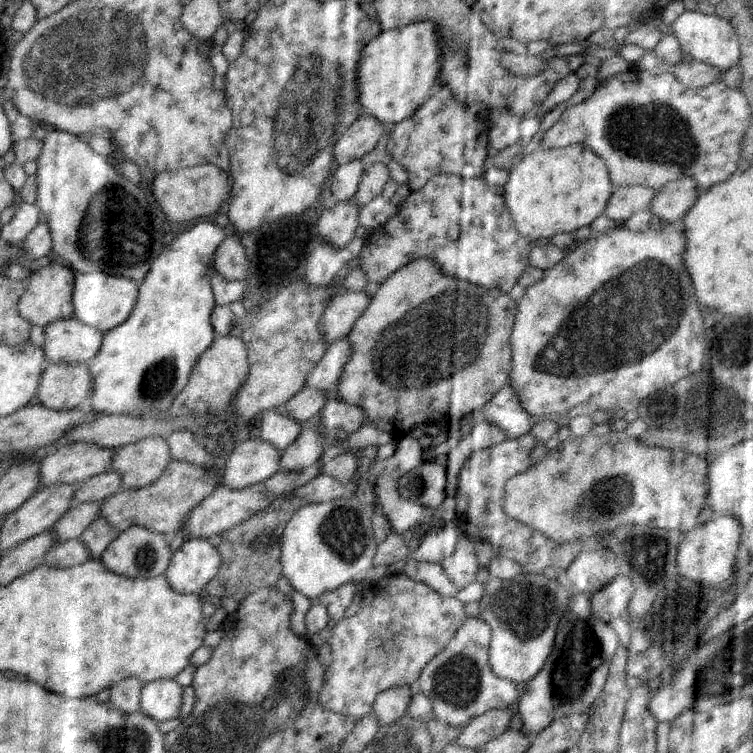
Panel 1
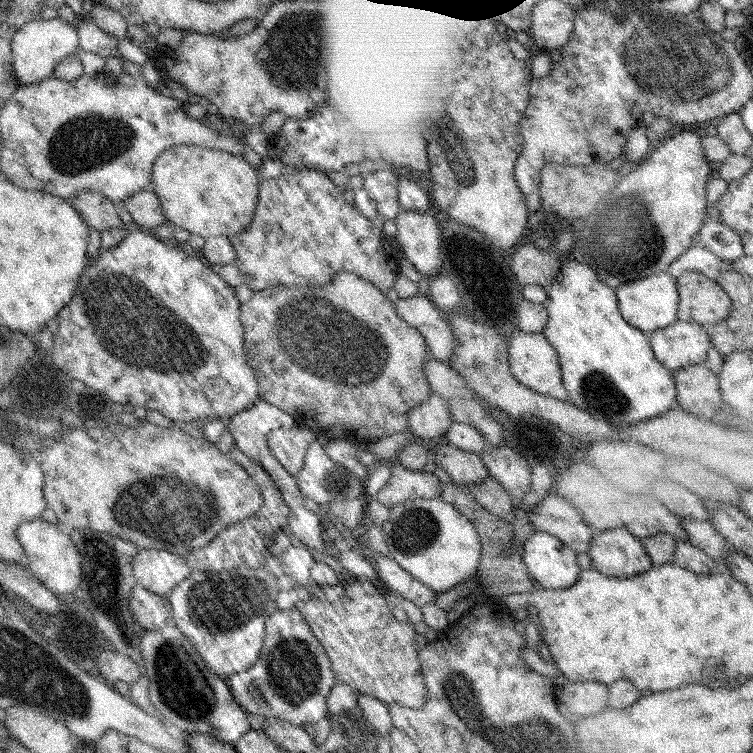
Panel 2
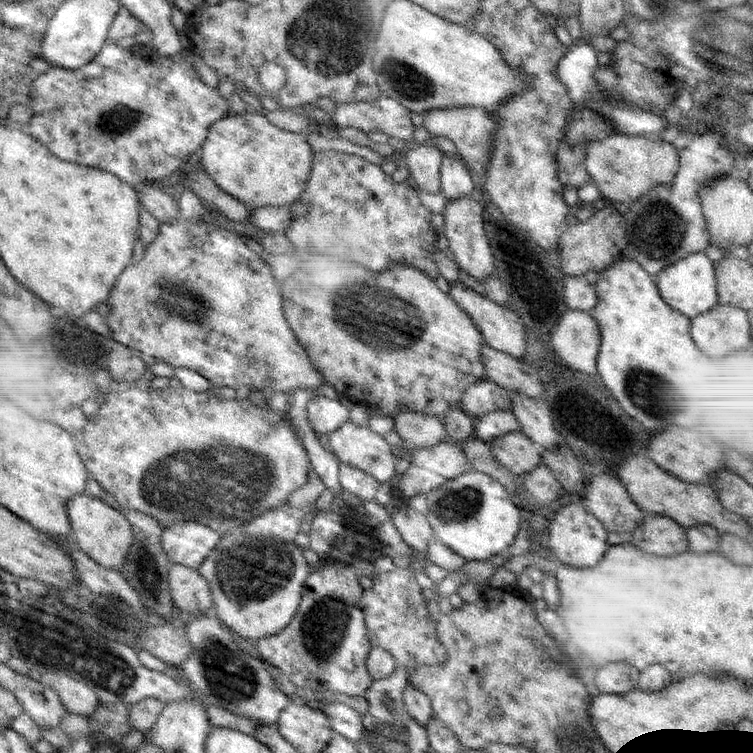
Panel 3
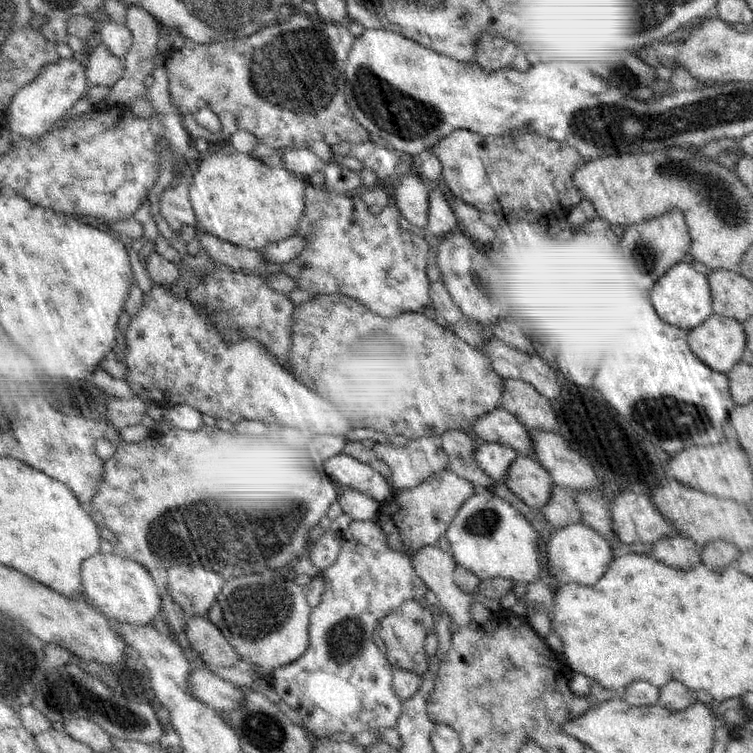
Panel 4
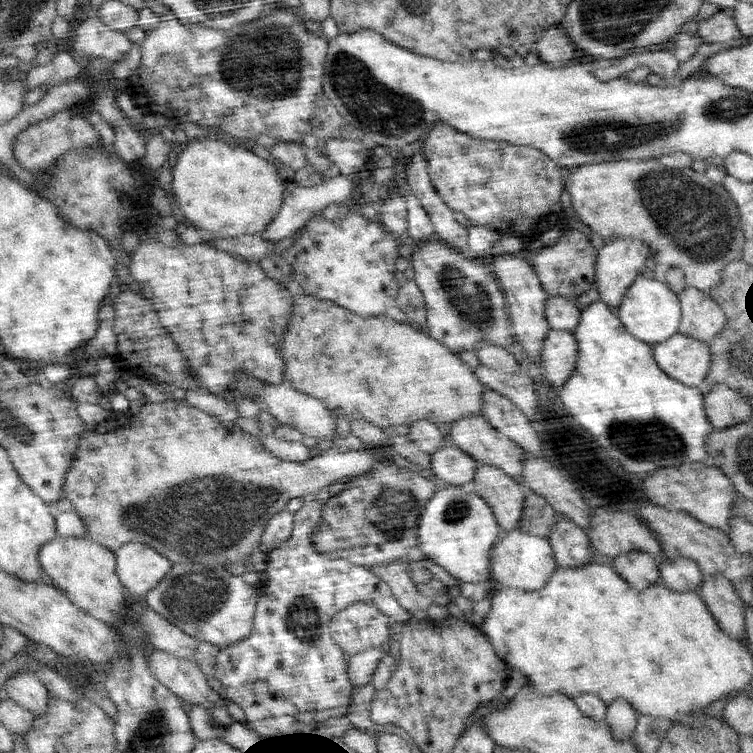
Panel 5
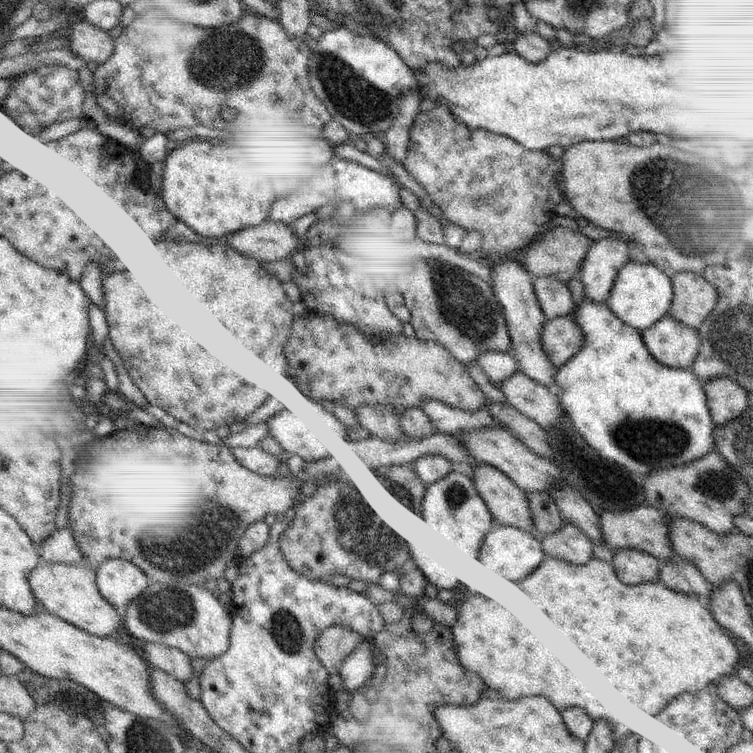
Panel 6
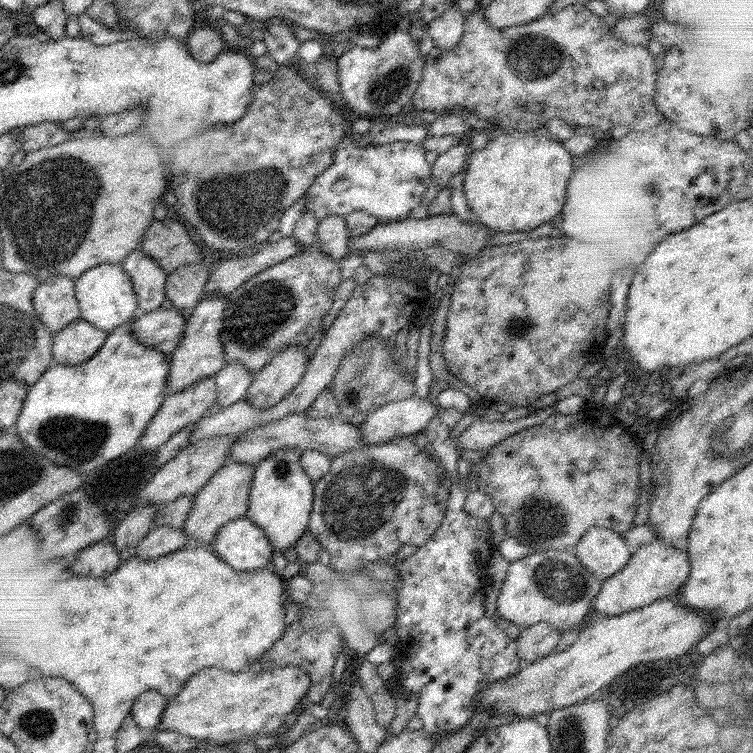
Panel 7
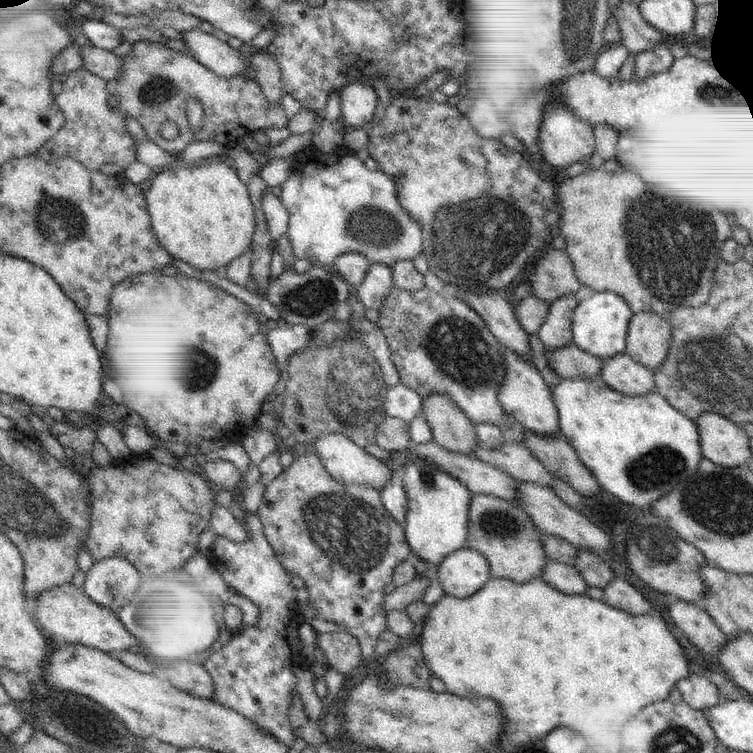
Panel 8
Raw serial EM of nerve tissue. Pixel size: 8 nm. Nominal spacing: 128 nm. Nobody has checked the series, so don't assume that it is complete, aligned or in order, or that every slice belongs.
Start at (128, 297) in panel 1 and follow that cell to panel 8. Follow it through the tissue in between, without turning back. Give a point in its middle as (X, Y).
(600, 324)

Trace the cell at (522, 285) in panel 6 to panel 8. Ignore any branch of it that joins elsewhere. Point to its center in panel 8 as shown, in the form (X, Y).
(526, 398)

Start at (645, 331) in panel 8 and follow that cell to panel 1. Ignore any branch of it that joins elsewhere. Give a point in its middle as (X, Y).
(47, 297)

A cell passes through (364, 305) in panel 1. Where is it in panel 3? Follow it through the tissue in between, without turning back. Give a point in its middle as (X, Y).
(502, 328)

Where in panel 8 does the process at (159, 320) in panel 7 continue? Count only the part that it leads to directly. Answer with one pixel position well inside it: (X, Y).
(571, 364)

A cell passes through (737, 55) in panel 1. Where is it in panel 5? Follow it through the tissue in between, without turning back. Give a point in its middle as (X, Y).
(0, 105)

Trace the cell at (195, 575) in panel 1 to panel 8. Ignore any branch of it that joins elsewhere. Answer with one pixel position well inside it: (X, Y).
(462, 574)

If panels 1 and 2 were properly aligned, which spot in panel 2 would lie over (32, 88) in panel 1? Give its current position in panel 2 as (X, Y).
(720, 88)

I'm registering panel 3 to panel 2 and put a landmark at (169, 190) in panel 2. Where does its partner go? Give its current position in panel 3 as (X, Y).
(211, 161)

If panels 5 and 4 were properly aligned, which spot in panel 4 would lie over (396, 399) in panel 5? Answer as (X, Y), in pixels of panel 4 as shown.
(433, 402)

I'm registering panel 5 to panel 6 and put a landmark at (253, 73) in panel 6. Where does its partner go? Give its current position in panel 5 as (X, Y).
(273, 77)

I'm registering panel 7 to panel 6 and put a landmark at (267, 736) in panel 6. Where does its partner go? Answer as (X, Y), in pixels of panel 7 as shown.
(449, 705)

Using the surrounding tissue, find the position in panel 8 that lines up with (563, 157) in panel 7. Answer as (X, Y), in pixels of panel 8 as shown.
(147, 191)

